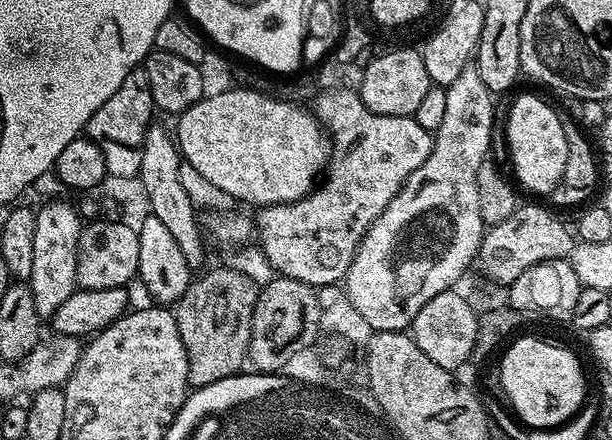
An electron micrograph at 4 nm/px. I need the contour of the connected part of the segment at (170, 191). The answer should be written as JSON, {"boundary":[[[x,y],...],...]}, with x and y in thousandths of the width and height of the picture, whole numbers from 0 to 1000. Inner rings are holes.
{"boundary":[[[247,280],[235,307],[229,389],[224,398],[232,409],[230,436],[235,448],[239,439],[239,457],[245,464],[243,482],[255,498],[261,498],[268,516],[275,516],[275,525],[292,555],[301,589],[307,589],[312,614],[324,616],[338,600],[335,598],[338,550],[333,545],[333,525],[327,514],[327,493],[322,493],[325,486],[296,416],[294,393],[301,368],[291,343],[286,305],[279,295],[276,302],[268,286],[258,282]],[[330,539],[333,550],[330,550]]]}

